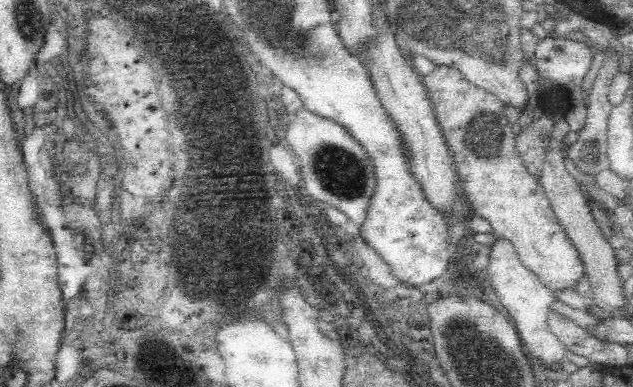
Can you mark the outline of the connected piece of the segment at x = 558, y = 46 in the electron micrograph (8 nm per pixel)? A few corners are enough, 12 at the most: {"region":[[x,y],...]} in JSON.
{"region":[[581,37],[541,38],[532,60],[539,78],[569,92],[573,132],[587,126],[581,85],[593,62]]}

